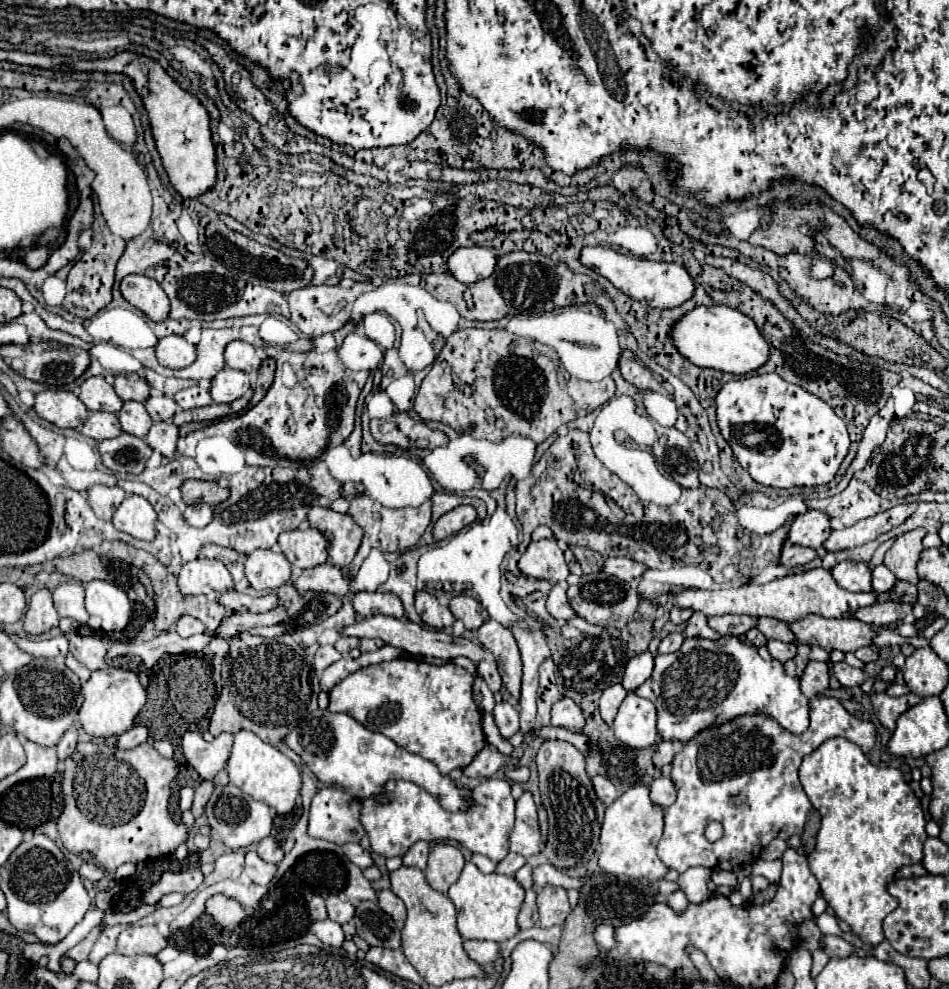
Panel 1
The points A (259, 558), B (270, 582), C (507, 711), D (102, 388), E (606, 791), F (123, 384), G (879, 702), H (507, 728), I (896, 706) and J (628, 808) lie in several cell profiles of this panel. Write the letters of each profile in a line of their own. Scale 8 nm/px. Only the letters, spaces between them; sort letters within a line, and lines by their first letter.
A B
C H
D
E
F
G I
J

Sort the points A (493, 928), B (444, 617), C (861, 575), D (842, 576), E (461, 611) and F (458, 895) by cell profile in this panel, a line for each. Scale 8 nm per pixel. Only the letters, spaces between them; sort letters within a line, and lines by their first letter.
A F
B
C D
E

